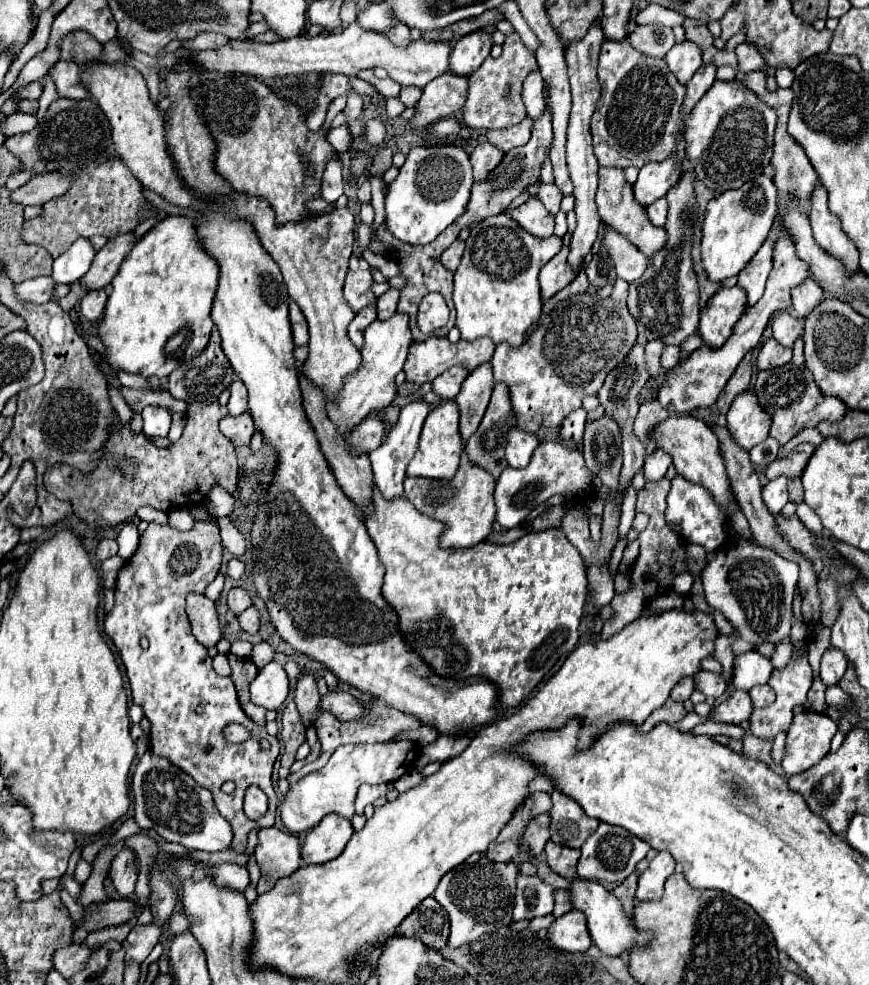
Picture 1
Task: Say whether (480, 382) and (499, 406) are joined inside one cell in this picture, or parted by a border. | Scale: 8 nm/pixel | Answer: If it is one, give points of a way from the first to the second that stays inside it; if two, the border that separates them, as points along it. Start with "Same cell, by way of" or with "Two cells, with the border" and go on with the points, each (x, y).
Two cells, with the border (464, 444), (472, 437), (472, 434), (478, 429), (480, 422), (482, 422), (482, 418), (490, 403), (495, 383)

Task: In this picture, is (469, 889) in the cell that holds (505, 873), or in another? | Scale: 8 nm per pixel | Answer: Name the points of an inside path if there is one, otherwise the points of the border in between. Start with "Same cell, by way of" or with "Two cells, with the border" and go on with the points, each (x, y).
Same cell, by way of (504, 872), (473, 880)

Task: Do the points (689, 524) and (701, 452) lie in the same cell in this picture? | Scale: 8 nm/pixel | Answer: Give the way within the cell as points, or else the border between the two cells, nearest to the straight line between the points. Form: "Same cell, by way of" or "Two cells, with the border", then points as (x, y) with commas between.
Two cells, with the border (678, 475), (683, 476), (694, 484), (701, 484), (704, 488), (707, 488), (718, 501), (718, 504), (724, 508), (728, 516)

